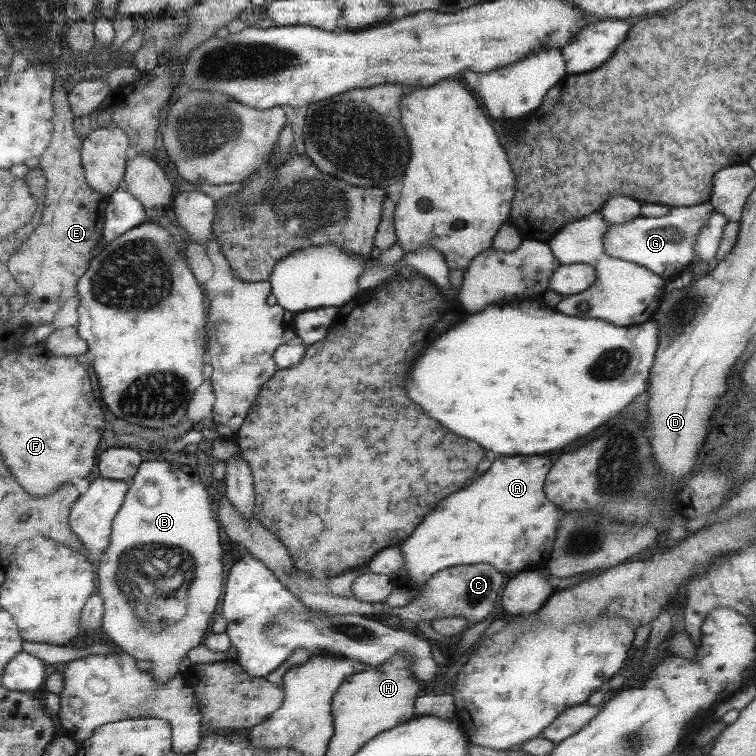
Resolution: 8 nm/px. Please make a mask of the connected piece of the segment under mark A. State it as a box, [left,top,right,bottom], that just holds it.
[399,456,561,588]

